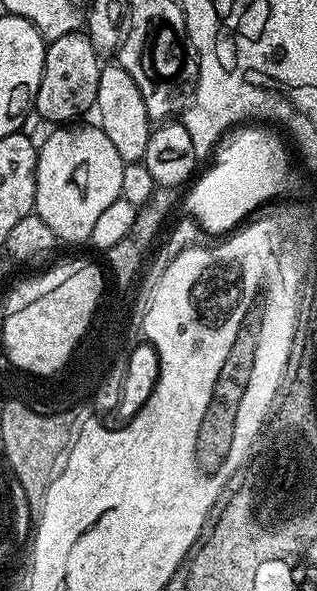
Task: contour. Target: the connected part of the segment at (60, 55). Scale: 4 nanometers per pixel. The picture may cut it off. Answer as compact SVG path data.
M75 30L58 40L48 42L44 52L42 84L38 84L38 96L34 107L35 113L41 114L52 124L72 124L79 114L93 109L98 96L98 80L102 69L101 55L96 53L94 44L87 33Z

